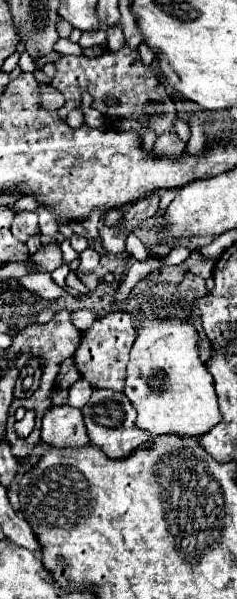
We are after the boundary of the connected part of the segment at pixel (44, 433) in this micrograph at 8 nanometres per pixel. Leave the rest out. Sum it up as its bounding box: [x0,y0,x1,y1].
[41,406,89,448]

